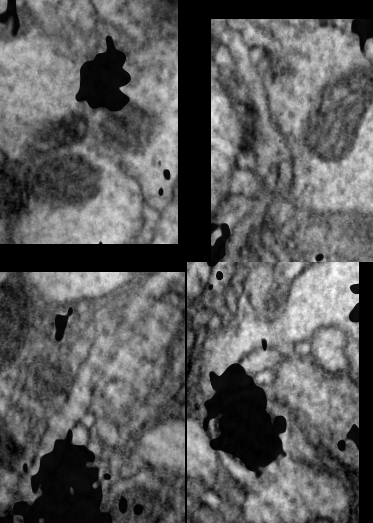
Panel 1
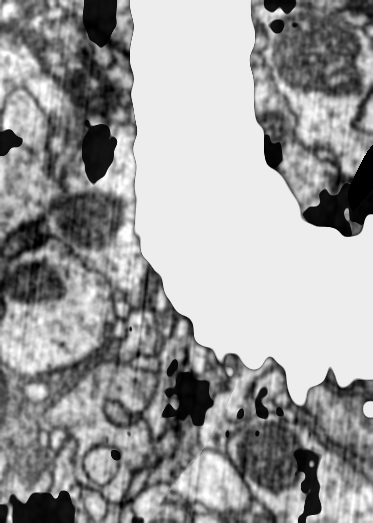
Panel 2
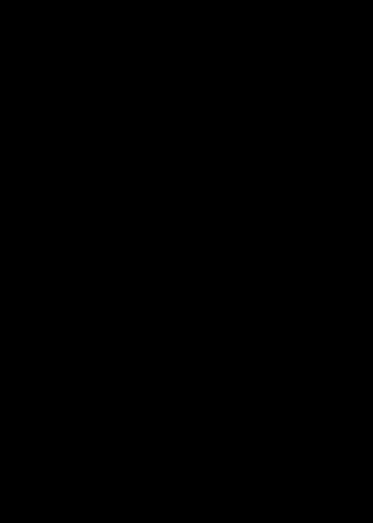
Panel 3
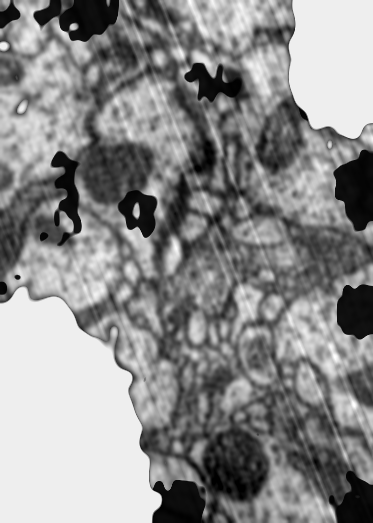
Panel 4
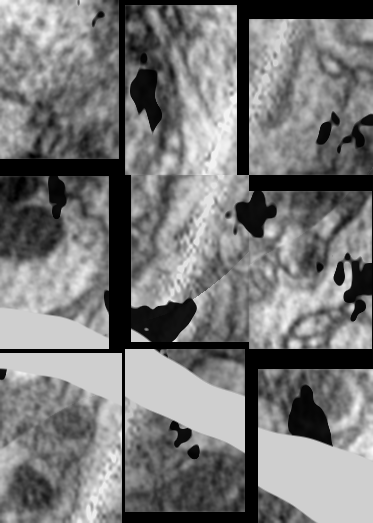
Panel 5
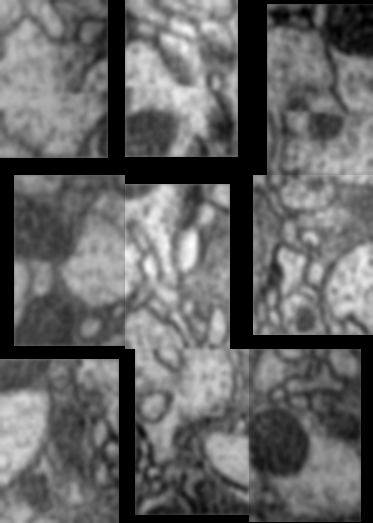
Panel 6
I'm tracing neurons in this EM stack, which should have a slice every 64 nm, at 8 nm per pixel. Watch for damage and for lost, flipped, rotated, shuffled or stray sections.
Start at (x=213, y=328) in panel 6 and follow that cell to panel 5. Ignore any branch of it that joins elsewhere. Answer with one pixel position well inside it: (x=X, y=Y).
(x=232, y=244)

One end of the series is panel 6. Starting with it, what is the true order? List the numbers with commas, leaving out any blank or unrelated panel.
6, 4, 2, 1, 5

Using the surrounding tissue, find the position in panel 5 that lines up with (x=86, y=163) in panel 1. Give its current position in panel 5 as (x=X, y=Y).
(x=43, y=215)

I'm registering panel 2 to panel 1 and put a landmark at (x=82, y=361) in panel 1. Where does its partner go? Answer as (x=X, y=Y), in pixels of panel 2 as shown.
(x=61, y=434)

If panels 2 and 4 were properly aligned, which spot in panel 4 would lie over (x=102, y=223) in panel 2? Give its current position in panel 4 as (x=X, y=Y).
(x=121, y=180)

